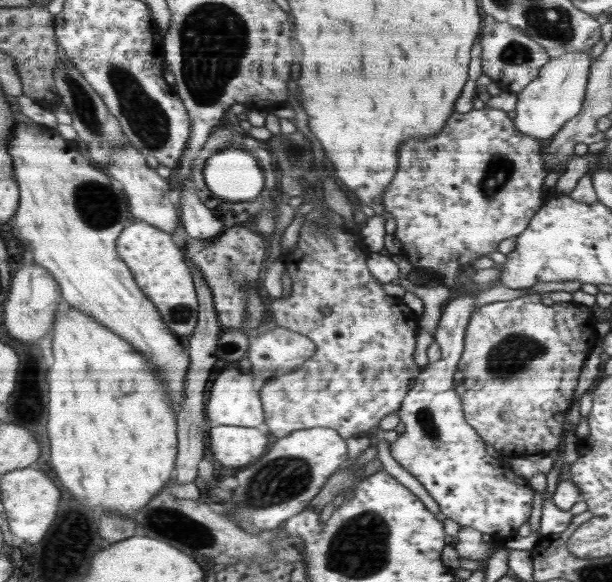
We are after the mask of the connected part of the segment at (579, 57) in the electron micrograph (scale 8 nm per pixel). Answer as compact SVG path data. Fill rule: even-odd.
M590 52L565 53L550 58L537 78L517 93L514 125L521 133L535 139L553 138L567 120L581 111L590 74Z

